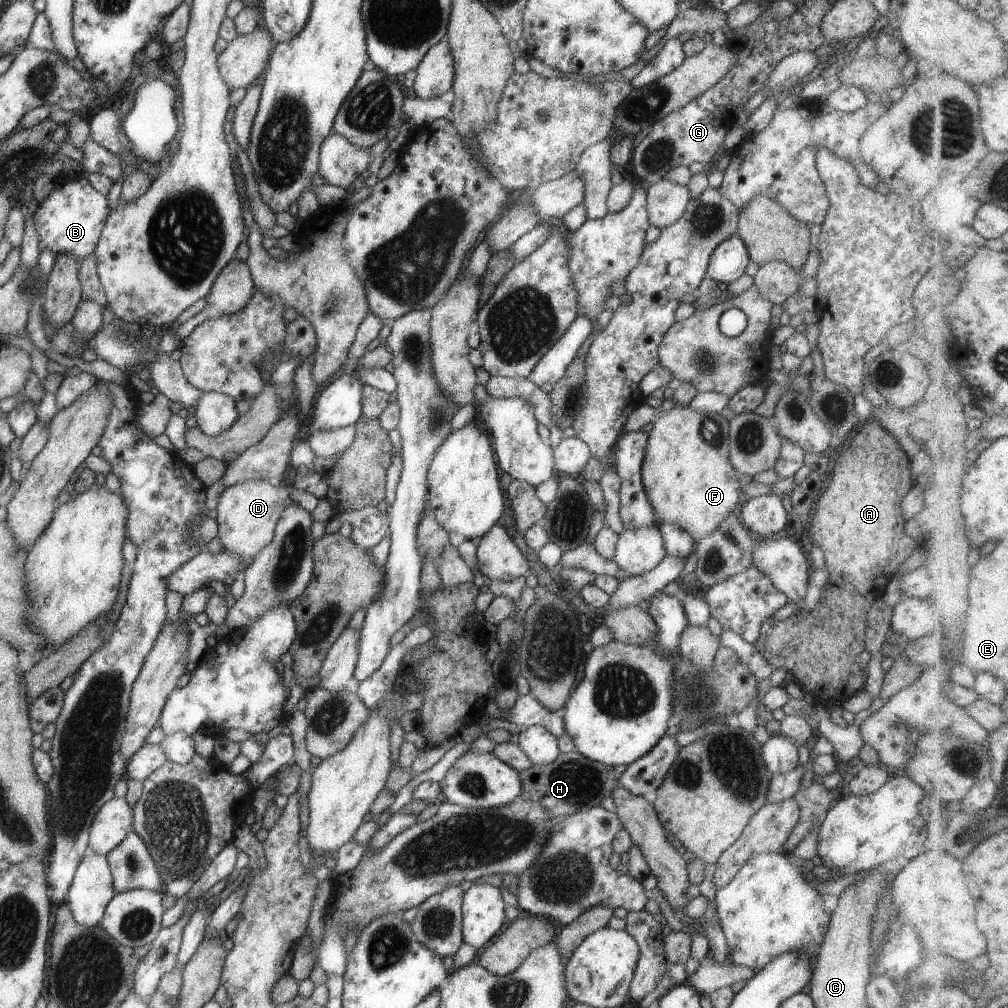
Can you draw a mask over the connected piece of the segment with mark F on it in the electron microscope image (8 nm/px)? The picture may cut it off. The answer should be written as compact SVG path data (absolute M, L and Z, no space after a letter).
M678 404L662 411L659 417L655 413L652 416L654 420L651 422L651 430L646 434L646 446L640 465L645 495L658 523L673 523L686 531L691 539L700 540L712 533L730 511L737 509L743 498L738 473L728 462L728 422L719 413L697 411Z

